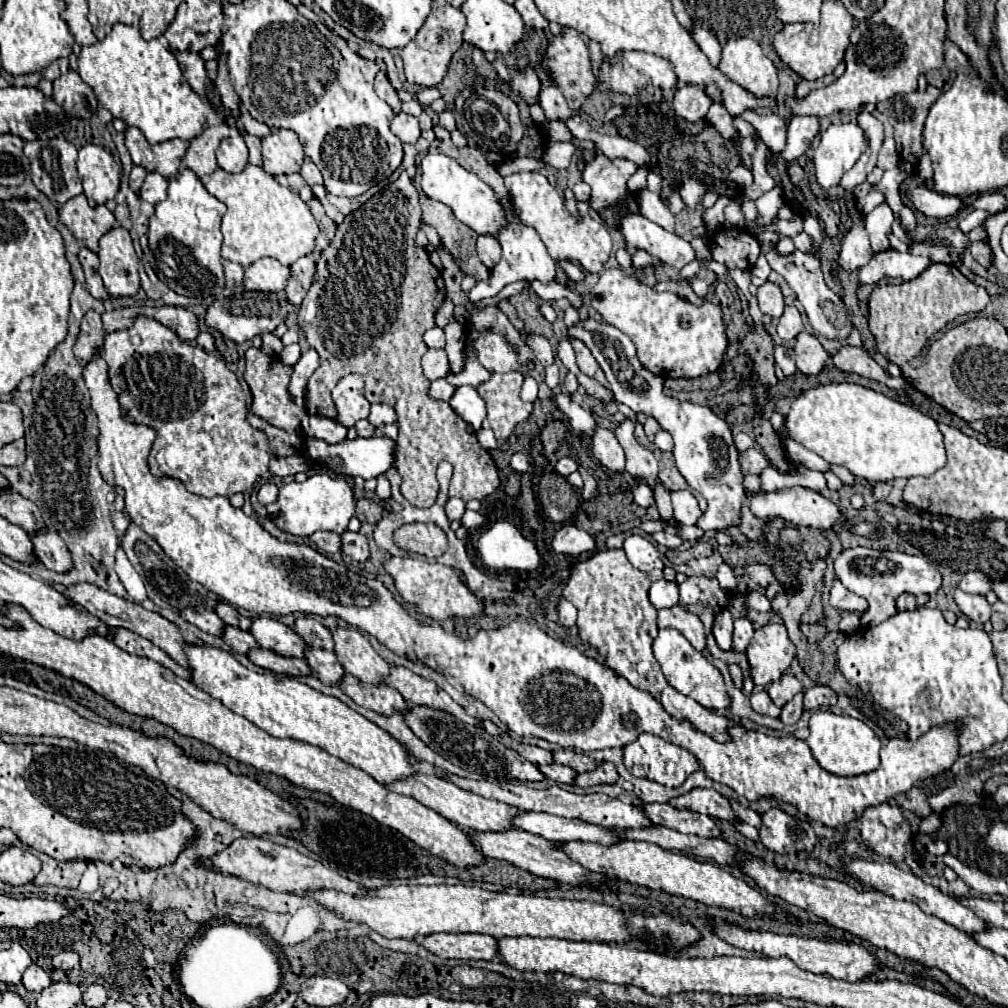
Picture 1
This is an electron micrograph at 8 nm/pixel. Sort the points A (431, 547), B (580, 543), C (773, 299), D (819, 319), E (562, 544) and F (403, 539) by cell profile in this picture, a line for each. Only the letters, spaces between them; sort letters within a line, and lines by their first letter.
A F
B E
C
D

